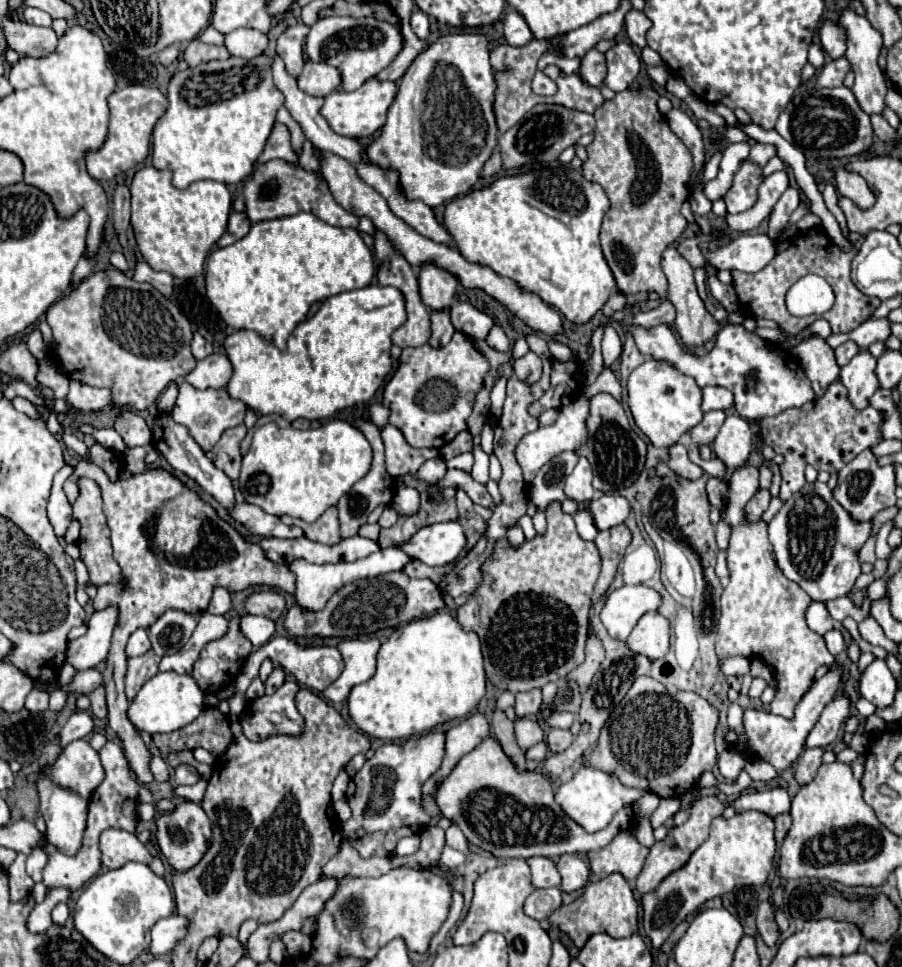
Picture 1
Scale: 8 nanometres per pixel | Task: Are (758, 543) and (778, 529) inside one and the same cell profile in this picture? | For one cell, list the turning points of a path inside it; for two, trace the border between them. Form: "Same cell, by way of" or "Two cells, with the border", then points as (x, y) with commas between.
Two cells, with the border (768, 524), (767, 534), (769, 535), (770, 543), (773, 545), (773, 554), (776, 558), (777, 566), (790, 581), (800, 585), (813, 599), (813, 602)

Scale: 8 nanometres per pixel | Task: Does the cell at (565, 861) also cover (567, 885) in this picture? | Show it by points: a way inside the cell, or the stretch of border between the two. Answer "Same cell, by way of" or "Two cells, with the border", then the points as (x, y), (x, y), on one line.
Same cell, by way of (572, 872)

